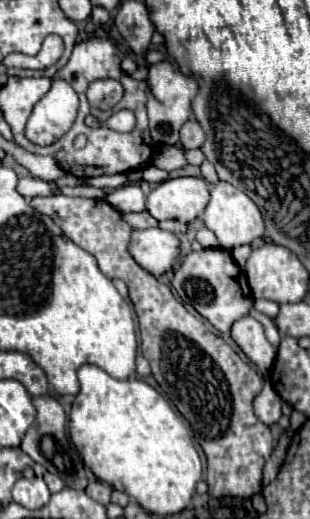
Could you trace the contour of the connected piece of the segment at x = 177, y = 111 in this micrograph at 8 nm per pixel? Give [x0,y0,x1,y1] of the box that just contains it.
[148,62,198,146]

